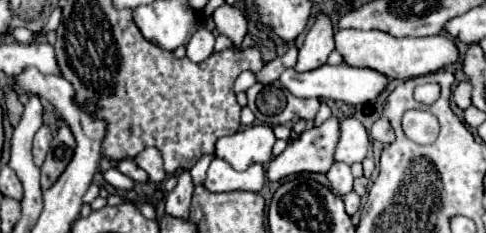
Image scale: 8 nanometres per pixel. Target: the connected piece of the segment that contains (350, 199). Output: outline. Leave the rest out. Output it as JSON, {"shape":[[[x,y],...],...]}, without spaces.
{"shape":[[[355,191],[347,193],[347,195],[343,197],[343,201],[345,201],[345,211],[347,211],[349,215],[355,215],[355,213],[359,211],[359,207],[361,207],[361,201],[359,201],[359,197],[357,197]]]}

